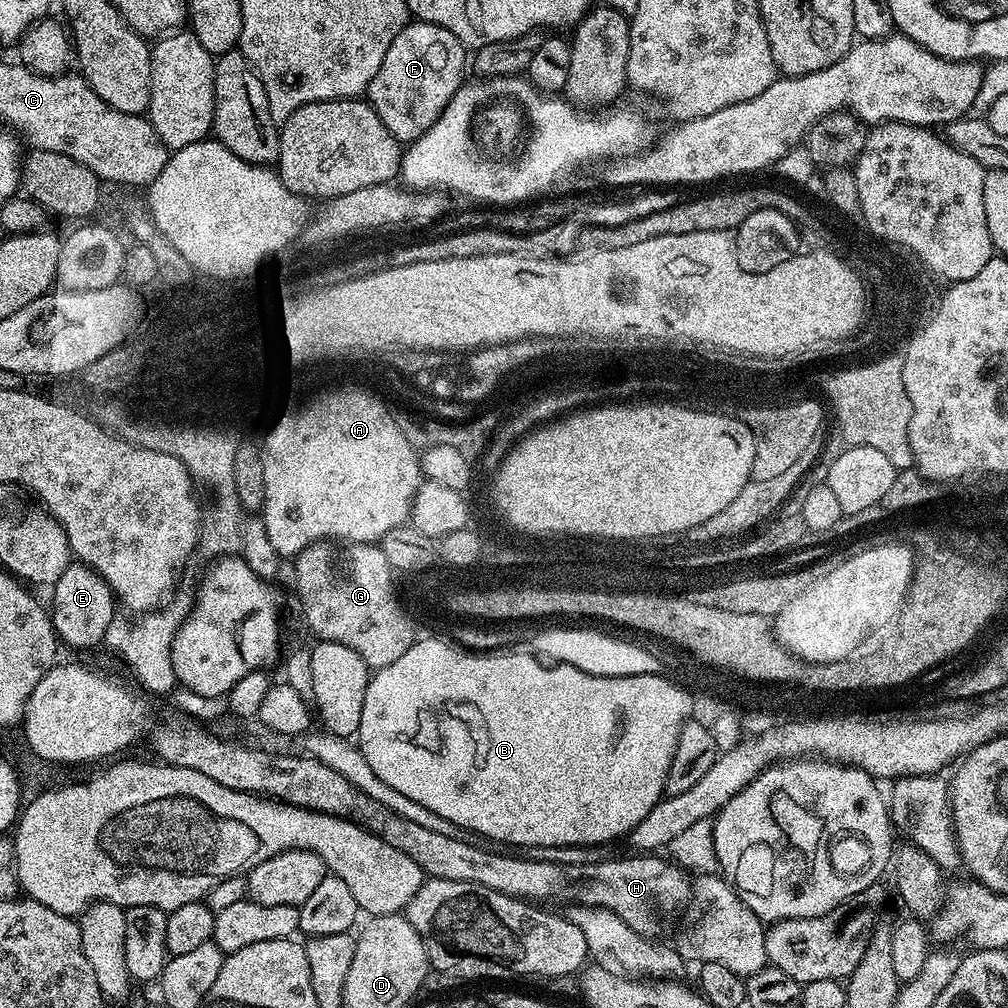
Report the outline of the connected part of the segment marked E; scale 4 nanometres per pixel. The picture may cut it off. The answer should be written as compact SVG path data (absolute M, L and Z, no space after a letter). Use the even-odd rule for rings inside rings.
M72 562L66 570L62 570L56 583L51 585L50 592L50 615L57 637L72 648L100 648L107 627L117 619L118 613L118 601L107 582L87 564Z

